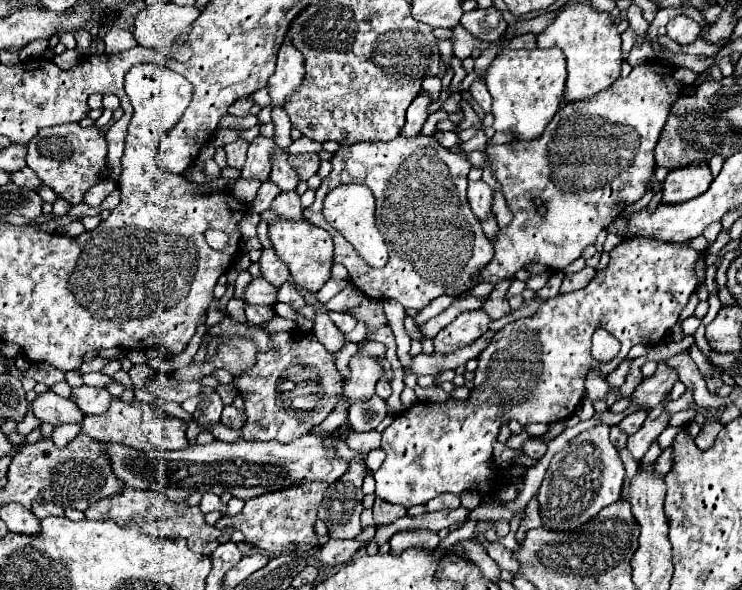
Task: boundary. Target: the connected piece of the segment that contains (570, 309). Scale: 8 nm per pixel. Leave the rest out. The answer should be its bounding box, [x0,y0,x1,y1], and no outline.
[373,240,707,508]

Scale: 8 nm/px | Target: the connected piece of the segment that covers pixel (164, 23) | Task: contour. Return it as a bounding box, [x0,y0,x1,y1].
[133,2,199,62]

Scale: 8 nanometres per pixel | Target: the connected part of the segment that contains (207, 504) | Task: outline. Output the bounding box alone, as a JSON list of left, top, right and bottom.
[201,494,227,516]

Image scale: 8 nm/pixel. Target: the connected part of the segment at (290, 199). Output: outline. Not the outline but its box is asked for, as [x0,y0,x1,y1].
[271,192,303,222]

